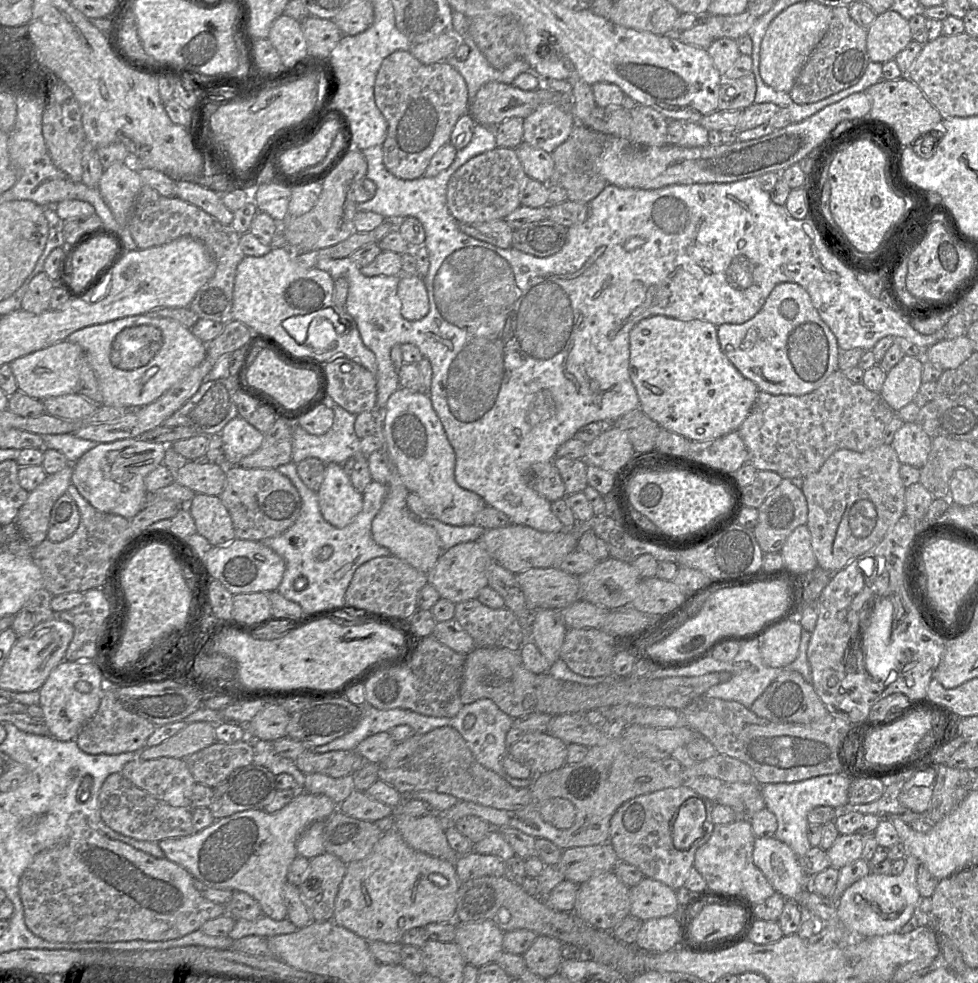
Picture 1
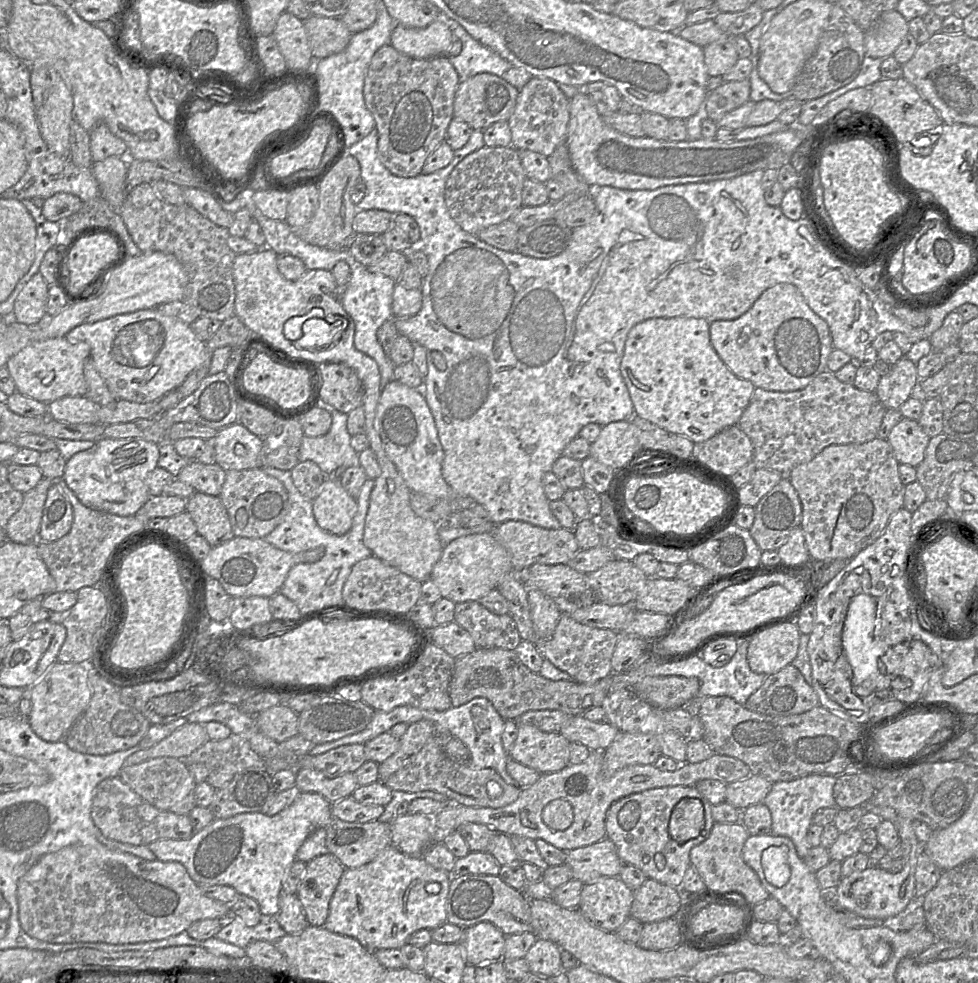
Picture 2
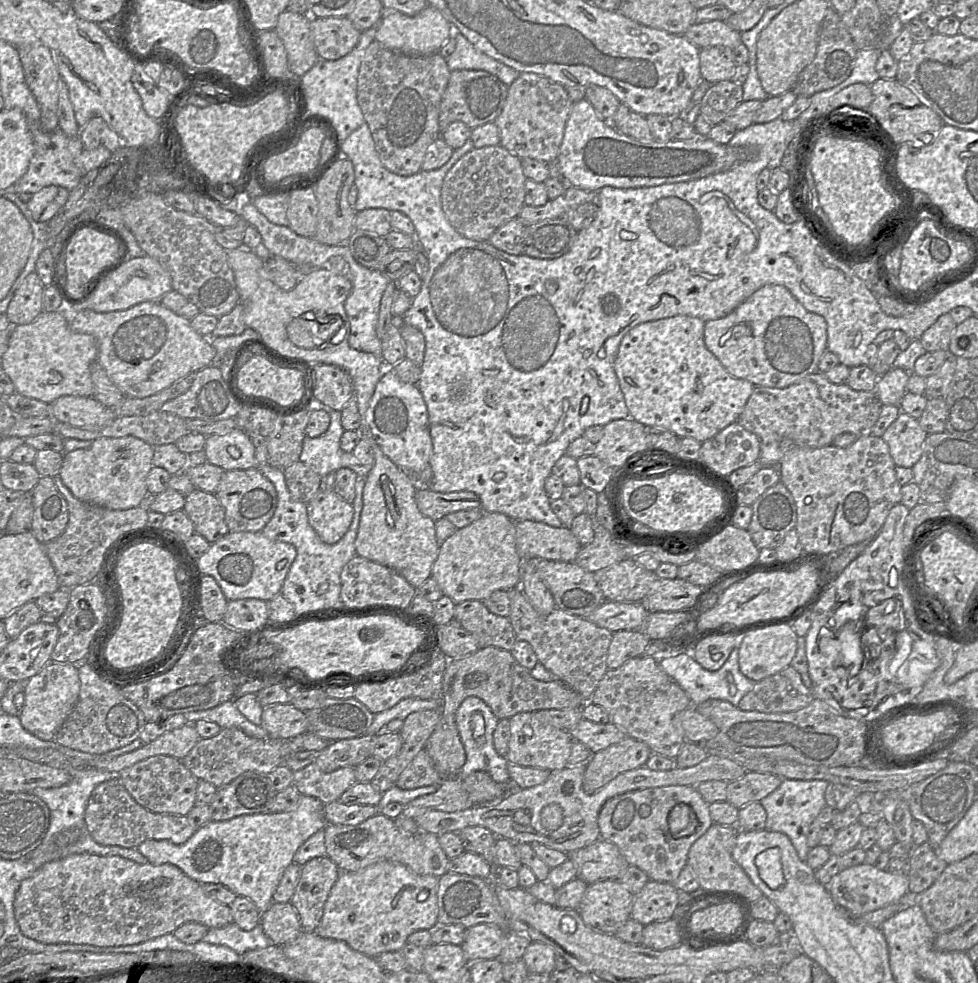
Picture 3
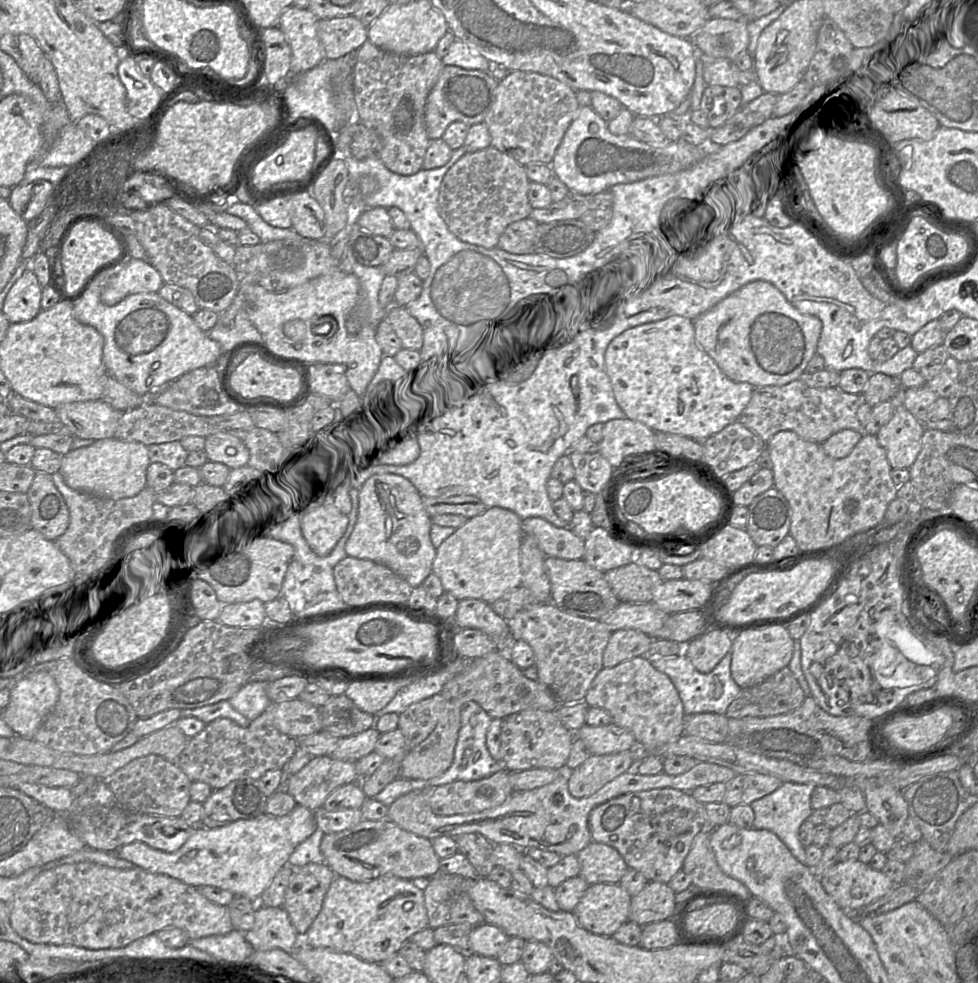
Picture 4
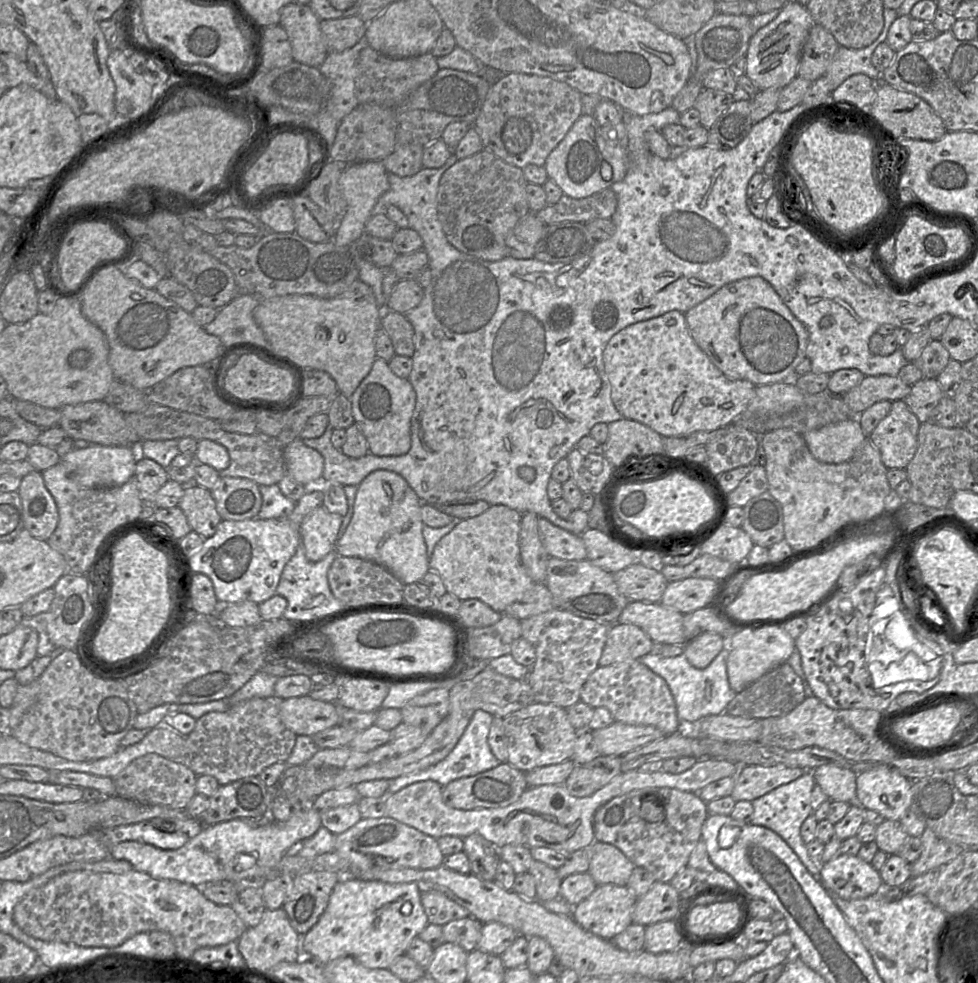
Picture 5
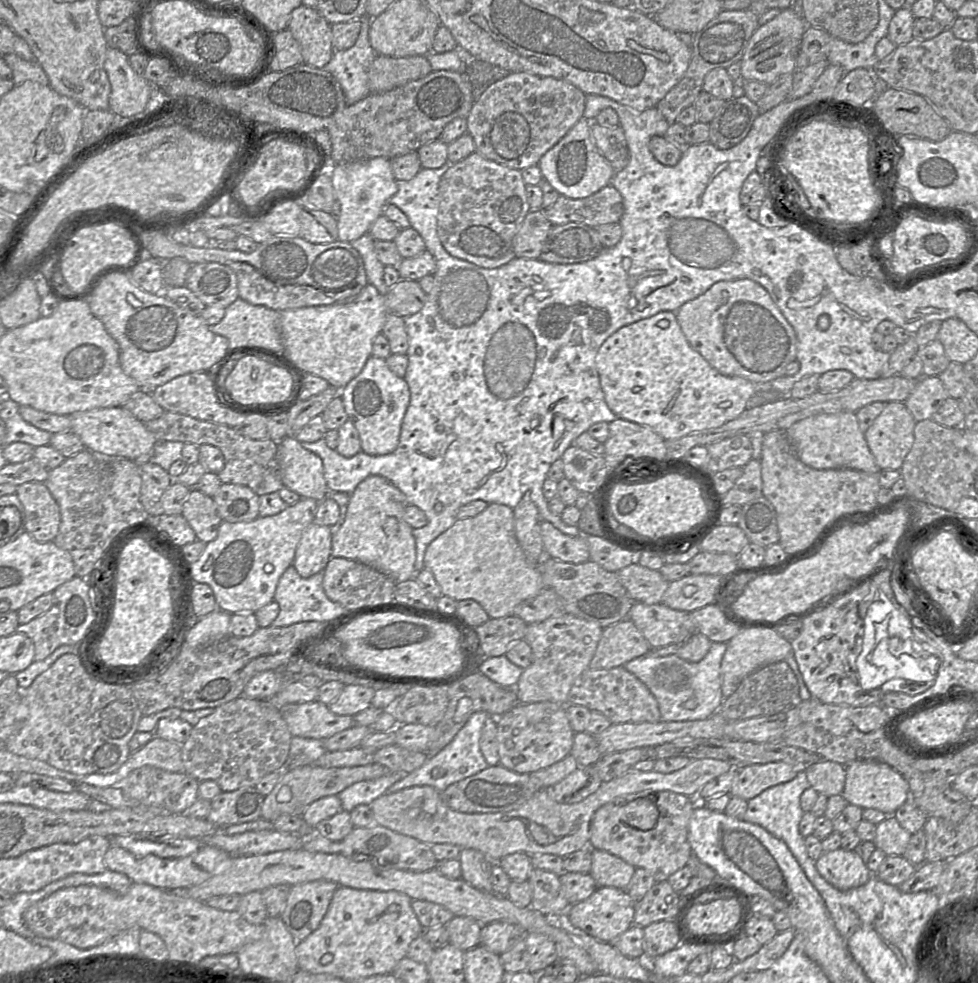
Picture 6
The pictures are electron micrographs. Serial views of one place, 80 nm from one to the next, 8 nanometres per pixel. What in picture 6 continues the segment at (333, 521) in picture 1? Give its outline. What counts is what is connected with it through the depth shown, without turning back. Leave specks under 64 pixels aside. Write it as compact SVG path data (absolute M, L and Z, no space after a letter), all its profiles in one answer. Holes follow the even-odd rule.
M311 523L303 531L295 551L292 566L303 578L324 571L332 557L332 535L334 528Z

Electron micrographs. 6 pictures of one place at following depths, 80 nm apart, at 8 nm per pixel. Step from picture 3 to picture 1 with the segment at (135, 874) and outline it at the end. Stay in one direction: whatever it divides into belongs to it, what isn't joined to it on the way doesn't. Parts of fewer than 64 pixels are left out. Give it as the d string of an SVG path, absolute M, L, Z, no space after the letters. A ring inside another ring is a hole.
M82 813L69 818L69 827L70 836L38 853L20 878L25 924L36 936L60 943L165 941L185 936L200 929L207 920L225 914L225 905L204 898L182 866L109 838L91 828Z

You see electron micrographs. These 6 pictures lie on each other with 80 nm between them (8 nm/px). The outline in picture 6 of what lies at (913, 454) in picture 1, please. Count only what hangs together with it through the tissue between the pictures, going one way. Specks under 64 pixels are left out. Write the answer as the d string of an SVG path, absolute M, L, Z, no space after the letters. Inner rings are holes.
M903 402L886 403L864 433L869 450L881 470L901 469L914 442L916 423Z

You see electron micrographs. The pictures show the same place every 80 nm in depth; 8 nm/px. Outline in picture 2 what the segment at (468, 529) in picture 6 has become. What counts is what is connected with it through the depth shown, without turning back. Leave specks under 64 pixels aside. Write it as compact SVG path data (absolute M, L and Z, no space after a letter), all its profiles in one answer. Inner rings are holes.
M481 533L462 536L444 545L442 555L434 565L430 579L438 587L443 598L449 599L456 604L478 601L490 591L496 589L498 584L502 582L502 578L511 575L518 574L514 573L512 562L506 549L491 533Z

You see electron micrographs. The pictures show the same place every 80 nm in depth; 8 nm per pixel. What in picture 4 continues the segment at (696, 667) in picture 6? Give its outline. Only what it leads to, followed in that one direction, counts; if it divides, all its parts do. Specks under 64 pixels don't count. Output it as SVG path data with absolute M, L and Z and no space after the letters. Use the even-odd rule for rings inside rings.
M732 648L717 666L709 673L701 673L692 665L686 655L651 658L652 666L658 671L666 674L676 687L683 703L685 715L696 713L718 713L725 714L731 702L738 696L740 688L731 676Z

